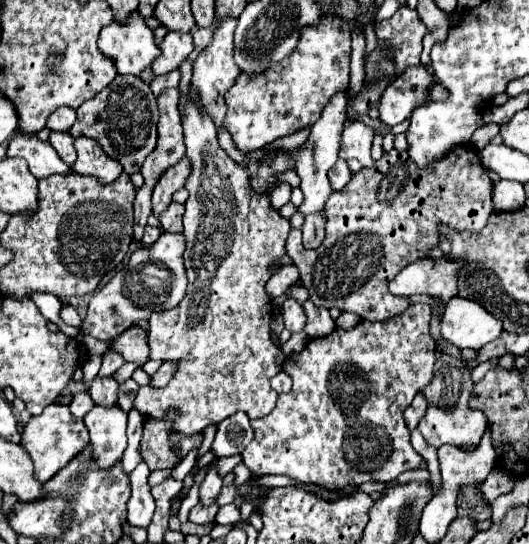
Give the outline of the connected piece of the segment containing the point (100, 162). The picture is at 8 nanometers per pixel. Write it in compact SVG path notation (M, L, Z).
M80 135L74 139L74 147L78 151L78 159L72 167L76 173L94 175L102 183L110 183L122 173L122 165L112 157L108 157L104 149L100 149L98 141L92 141L90 137Z

